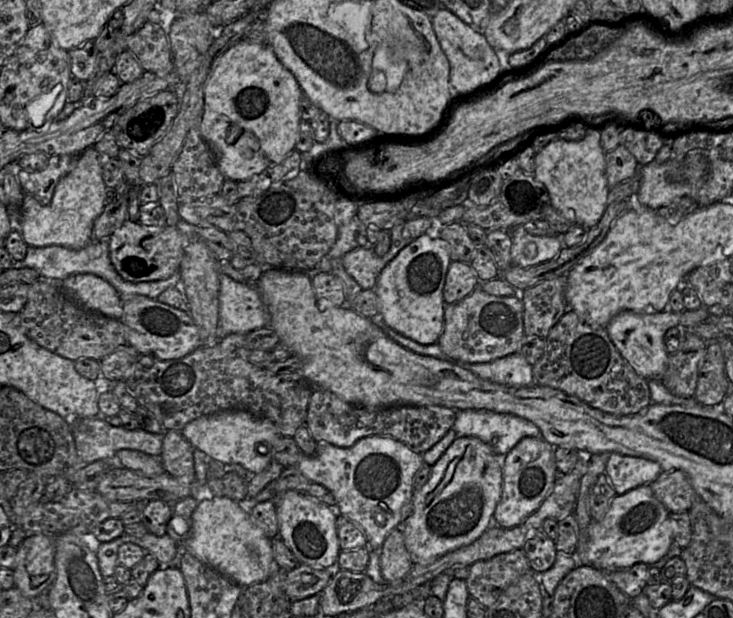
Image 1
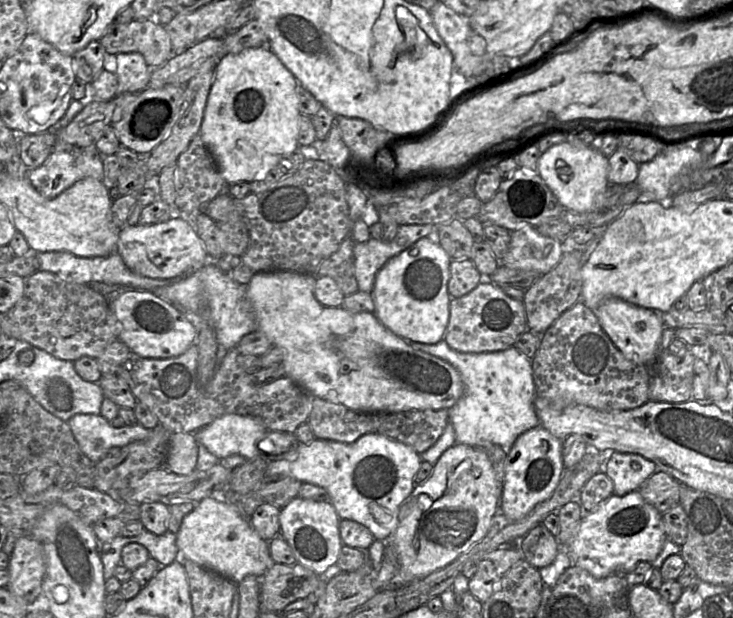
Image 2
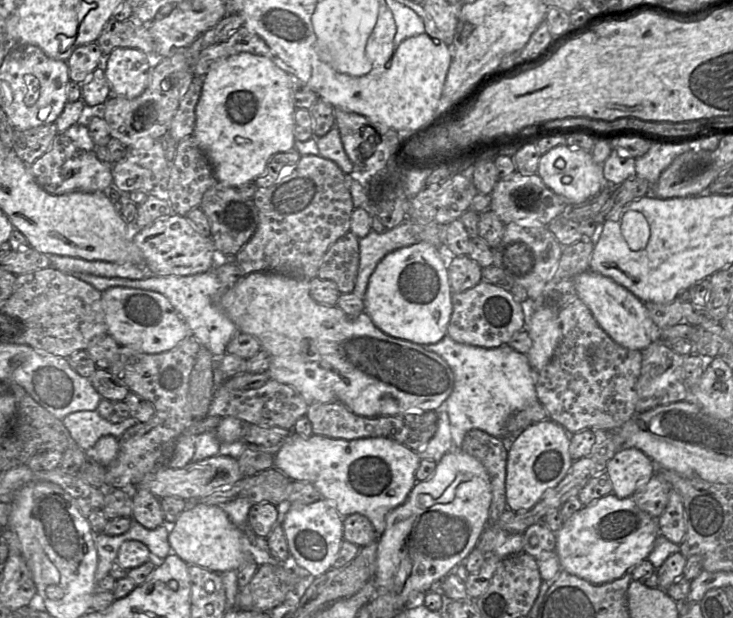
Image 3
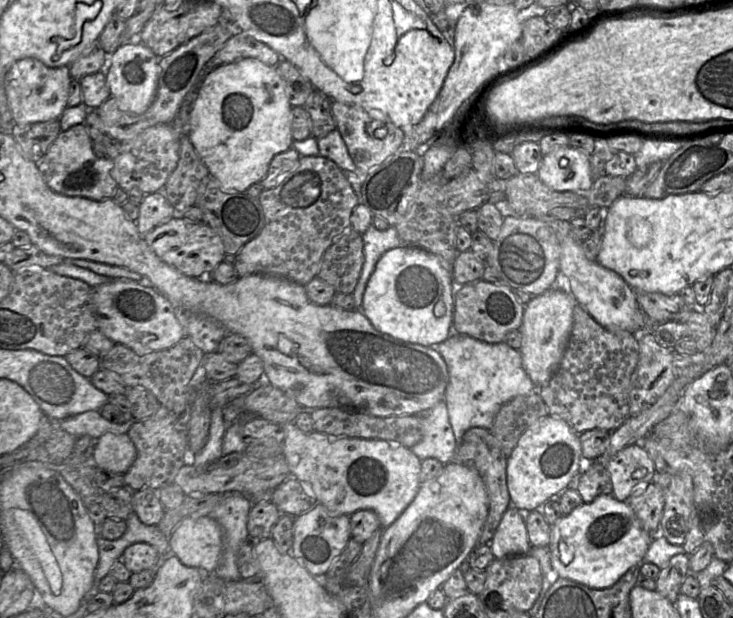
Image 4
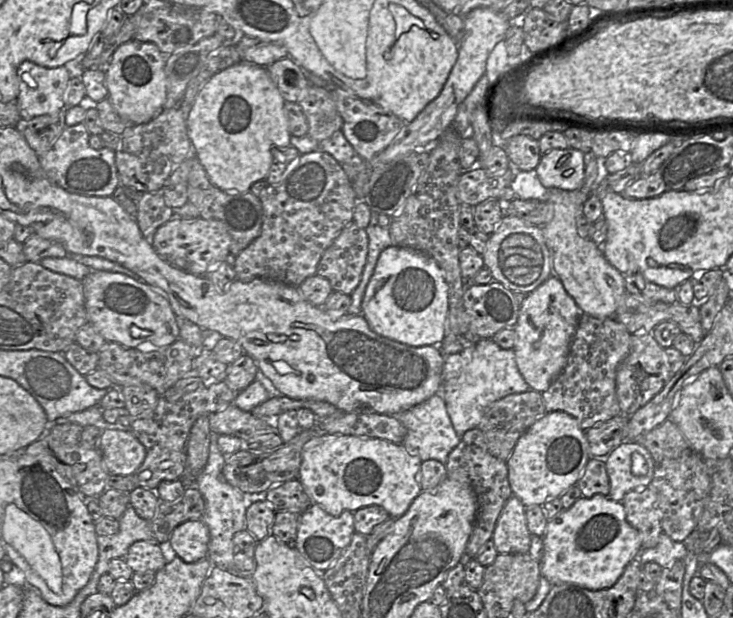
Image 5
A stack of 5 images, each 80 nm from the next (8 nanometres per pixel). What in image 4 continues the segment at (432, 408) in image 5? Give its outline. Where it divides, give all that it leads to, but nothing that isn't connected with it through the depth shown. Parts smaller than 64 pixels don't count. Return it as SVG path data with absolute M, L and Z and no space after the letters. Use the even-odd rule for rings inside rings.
M444 400L421 414L423 437L410 449L419 459L435 458L444 465L453 461L457 450L452 425Z

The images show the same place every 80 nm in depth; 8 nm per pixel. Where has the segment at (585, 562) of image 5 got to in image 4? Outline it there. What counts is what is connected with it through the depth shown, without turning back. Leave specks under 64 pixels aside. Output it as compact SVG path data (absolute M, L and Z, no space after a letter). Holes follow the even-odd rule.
M612 494L600 495L591 503L581 503L550 526L551 566L560 578L591 589L609 588L631 567L643 562L651 540L627 502L618 501Z

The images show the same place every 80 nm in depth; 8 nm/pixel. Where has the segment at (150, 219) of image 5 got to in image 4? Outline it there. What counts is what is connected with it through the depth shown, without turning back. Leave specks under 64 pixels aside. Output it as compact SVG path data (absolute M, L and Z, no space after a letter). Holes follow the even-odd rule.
M163 190L146 194L138 207L139 216L135 222L141 235L149 233L177 215Z

